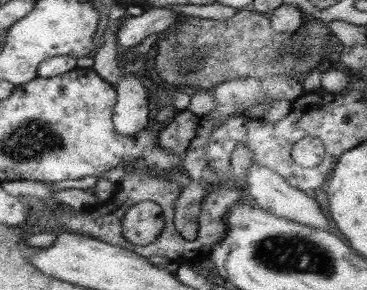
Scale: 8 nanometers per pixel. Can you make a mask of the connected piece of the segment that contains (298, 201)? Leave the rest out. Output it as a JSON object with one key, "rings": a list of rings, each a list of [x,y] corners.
{"rings":[[[251,163],[247,172],[247,192],[254,198],[254,204],[257,204],[258,207],[290,221],[330,232],[327,216],[323,215],[319,203],[308,196],[305,191],[292,187],[285,179],[281,178],[280,174],[273,172],[270,168],[265,168],[259,163]]]}

